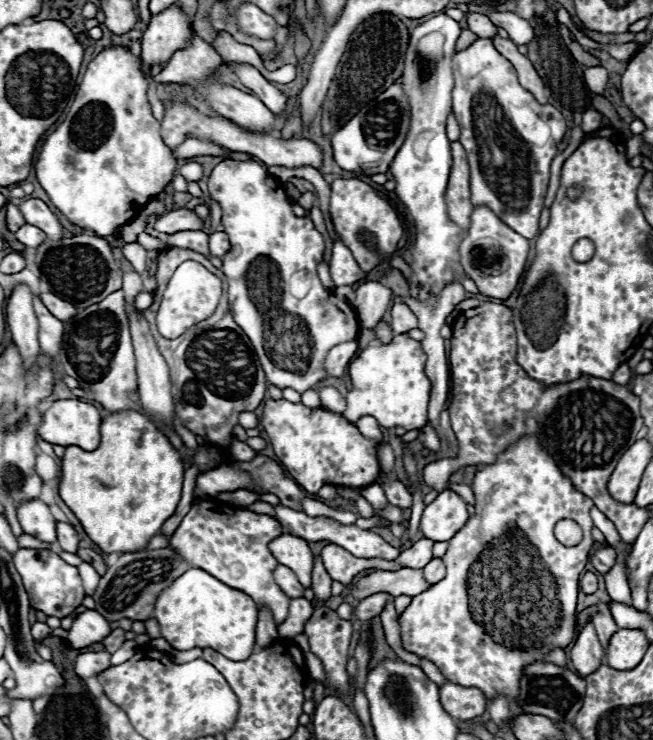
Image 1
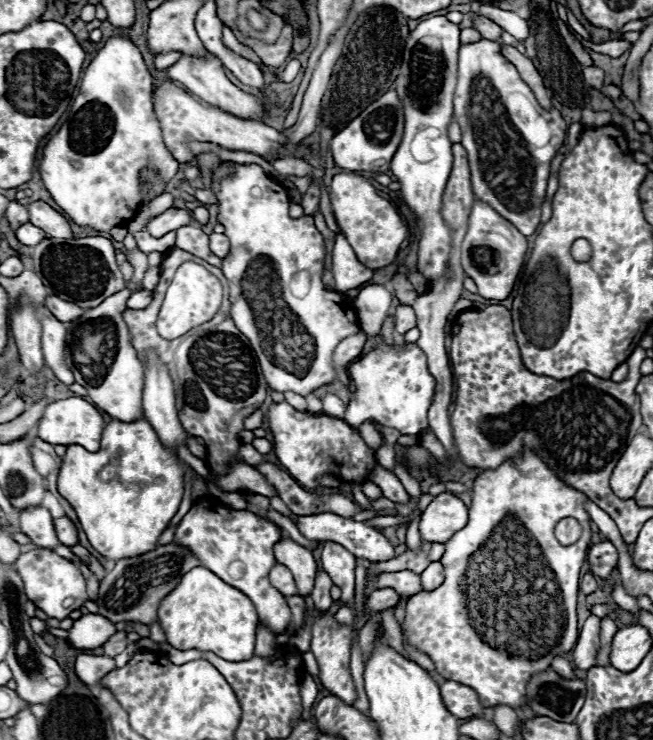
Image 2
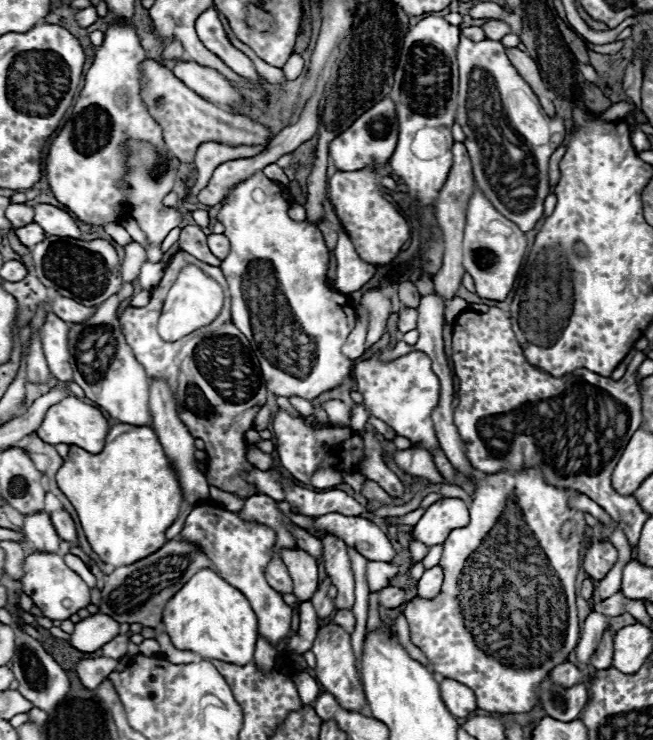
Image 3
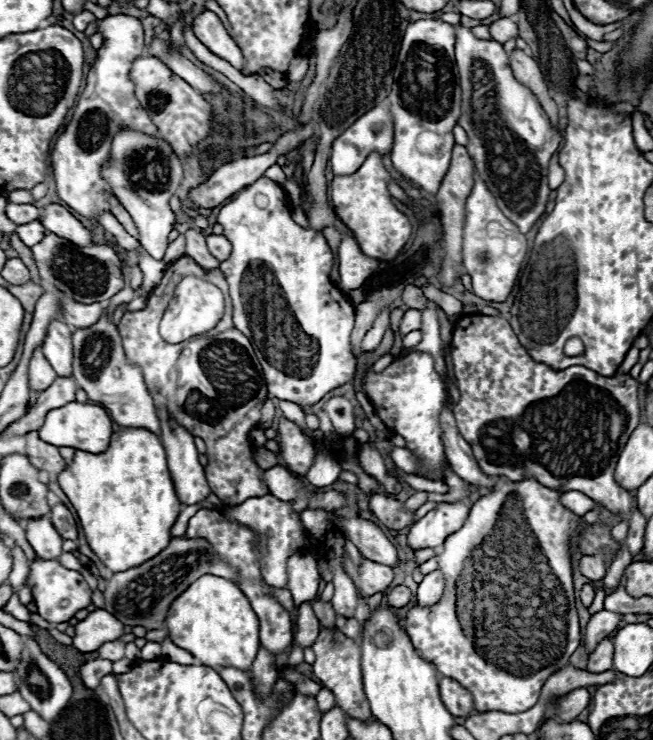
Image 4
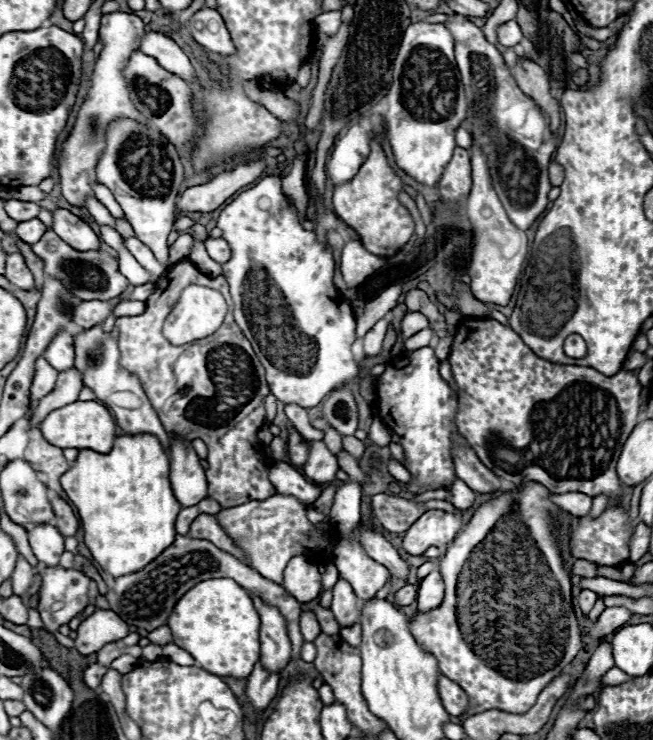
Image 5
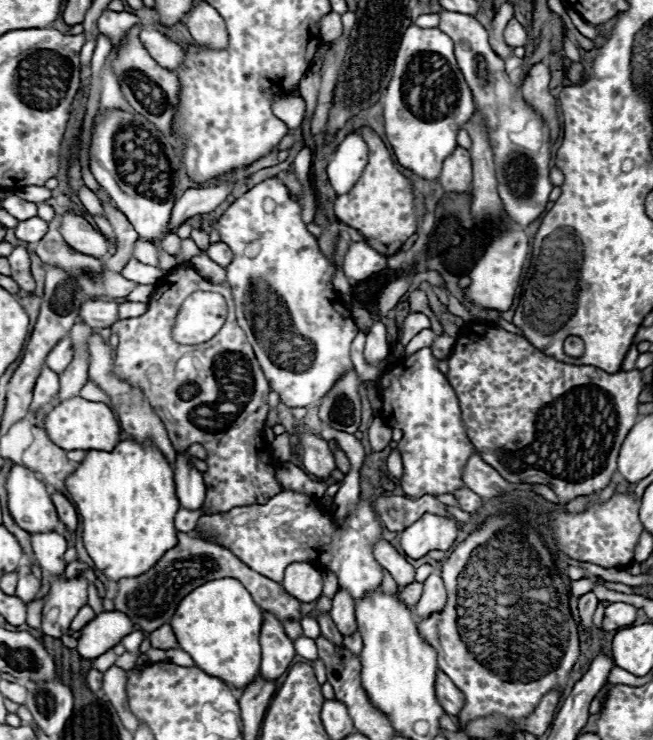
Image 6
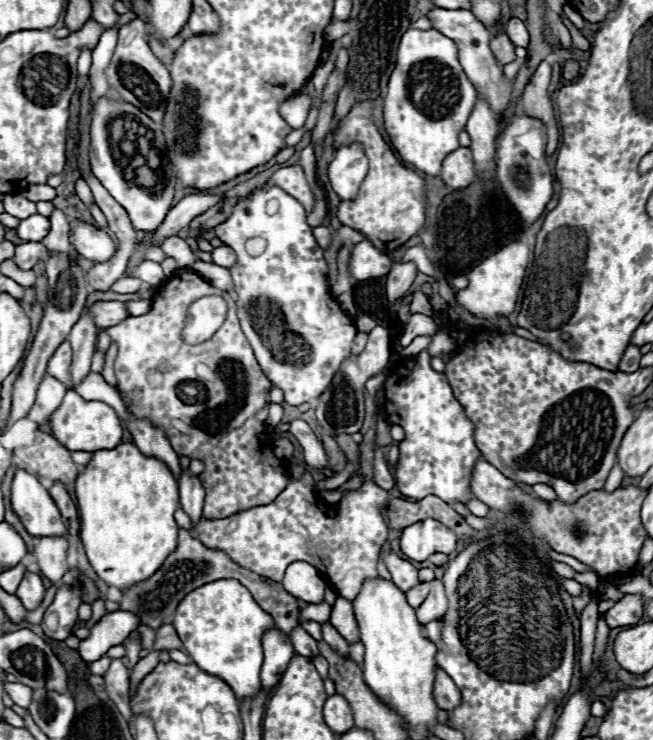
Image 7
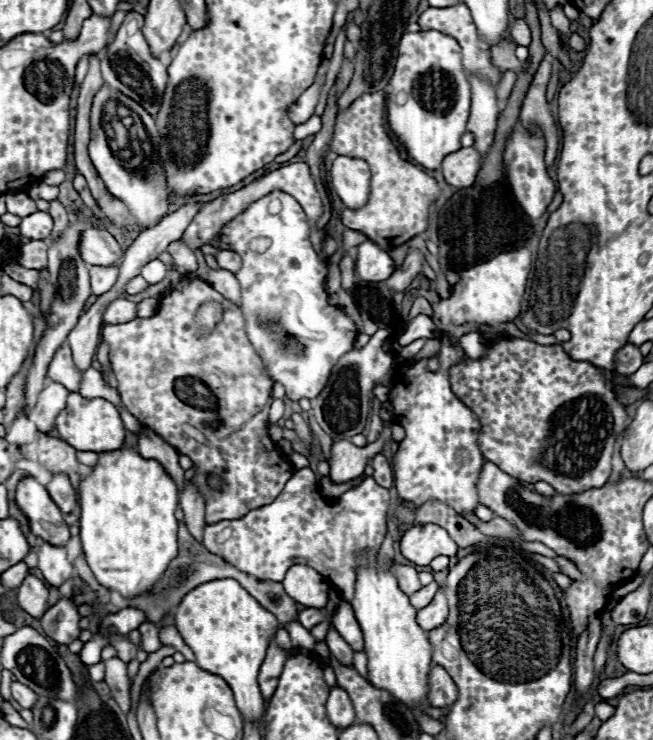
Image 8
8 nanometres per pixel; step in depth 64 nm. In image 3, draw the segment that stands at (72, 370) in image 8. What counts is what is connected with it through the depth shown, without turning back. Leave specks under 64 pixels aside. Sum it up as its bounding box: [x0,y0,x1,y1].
[40,312,72,382]

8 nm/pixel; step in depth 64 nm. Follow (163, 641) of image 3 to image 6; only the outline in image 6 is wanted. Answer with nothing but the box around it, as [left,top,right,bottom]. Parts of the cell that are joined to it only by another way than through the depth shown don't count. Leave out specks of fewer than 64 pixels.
[166,648,194,666]

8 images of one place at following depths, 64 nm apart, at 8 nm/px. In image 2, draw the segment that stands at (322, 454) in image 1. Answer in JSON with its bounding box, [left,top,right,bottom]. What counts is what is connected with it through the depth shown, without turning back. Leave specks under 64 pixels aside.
[268,404,374,488]

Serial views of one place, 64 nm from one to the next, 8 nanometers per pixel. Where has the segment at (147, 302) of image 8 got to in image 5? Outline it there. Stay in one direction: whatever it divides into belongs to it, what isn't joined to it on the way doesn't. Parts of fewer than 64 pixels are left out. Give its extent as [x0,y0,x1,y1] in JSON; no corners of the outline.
[114,302,146,318]

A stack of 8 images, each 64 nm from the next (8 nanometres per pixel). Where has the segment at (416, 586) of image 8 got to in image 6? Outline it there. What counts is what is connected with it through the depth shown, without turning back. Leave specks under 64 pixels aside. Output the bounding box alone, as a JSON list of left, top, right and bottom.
[374,540,416,588]

